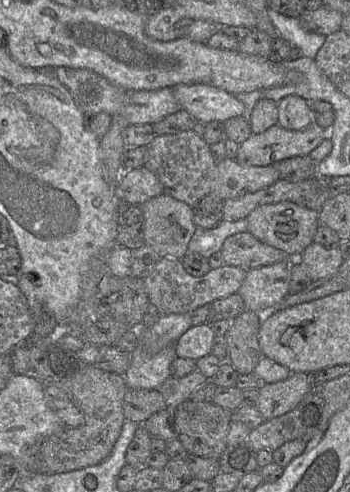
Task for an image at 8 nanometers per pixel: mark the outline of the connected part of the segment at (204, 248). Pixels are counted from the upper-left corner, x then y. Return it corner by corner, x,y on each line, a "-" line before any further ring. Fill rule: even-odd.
246,218
234,222
223,220
213,229
203,229
196,226
187,251
209,258
221,250
227,237
244,231
247,231

